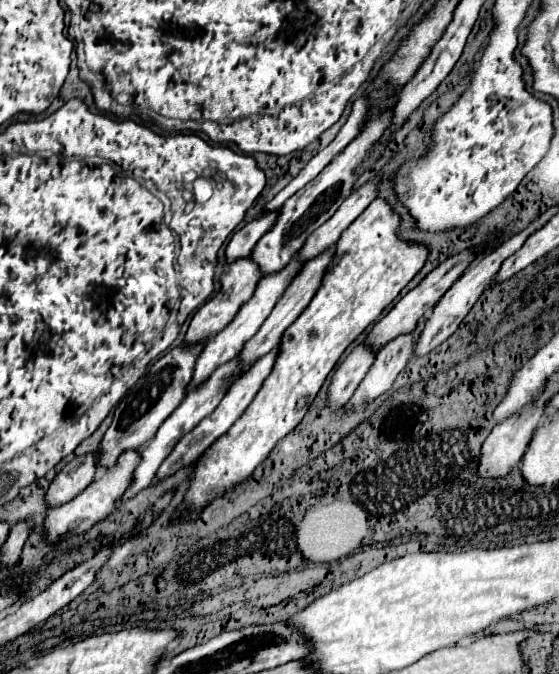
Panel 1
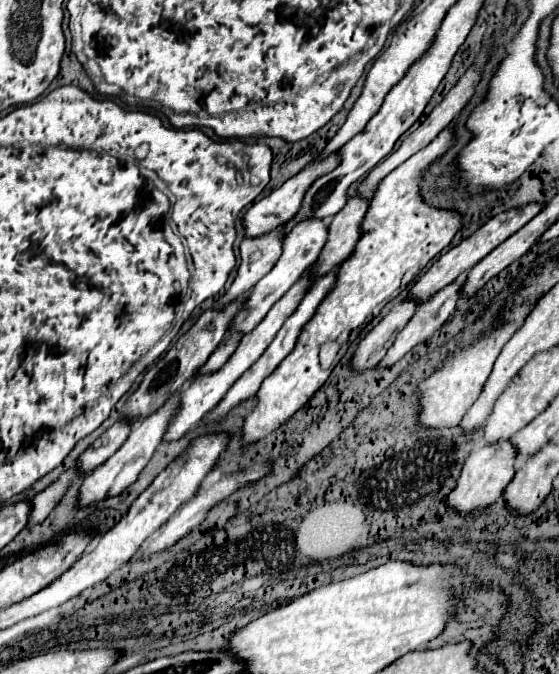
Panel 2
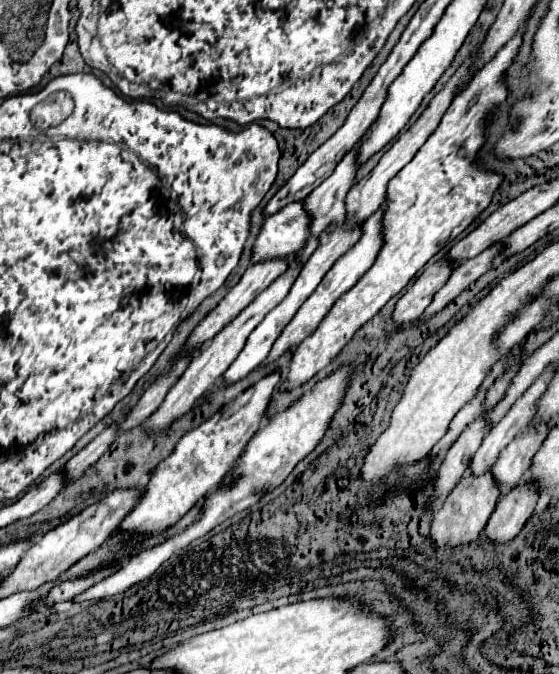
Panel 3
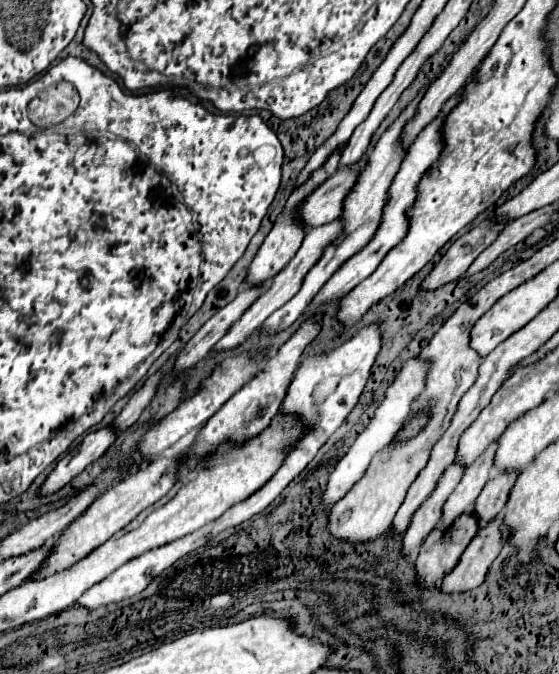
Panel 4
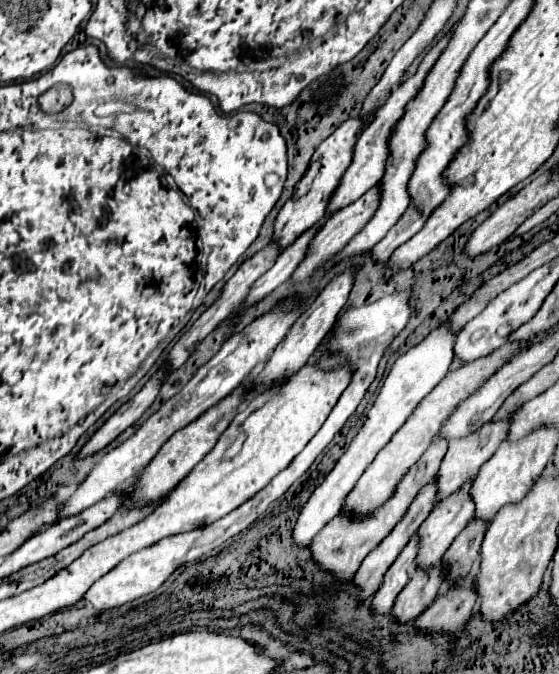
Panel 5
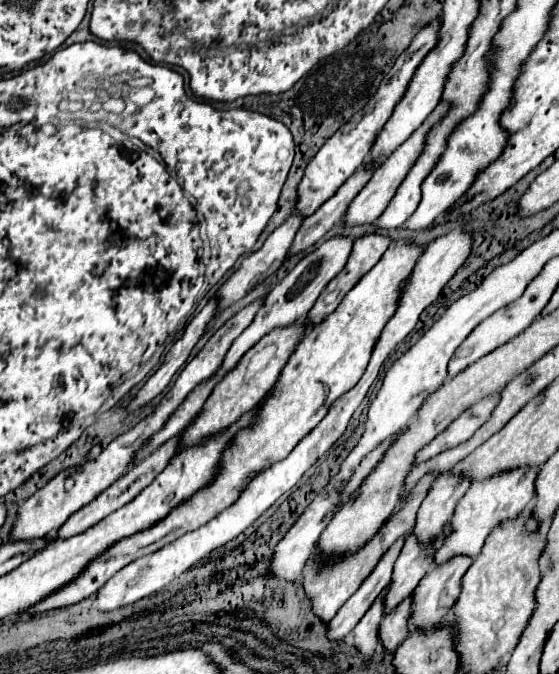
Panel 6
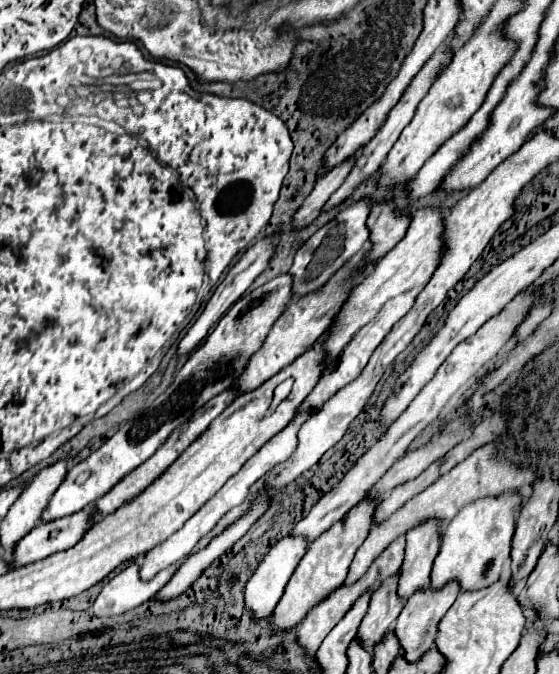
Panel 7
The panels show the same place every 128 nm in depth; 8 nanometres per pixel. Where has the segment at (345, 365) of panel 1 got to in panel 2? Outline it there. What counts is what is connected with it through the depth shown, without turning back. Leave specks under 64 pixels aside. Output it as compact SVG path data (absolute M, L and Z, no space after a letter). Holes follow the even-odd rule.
M412 298L398 300L392 306L392 310L366 334L366 338L360 340L354 354L356 360L352 360L352 364L356 364L356 370L372 368L384 358L384 352L392 346L392 342L396 340L396 334L414 316L416 308L418 308L418 302Z

